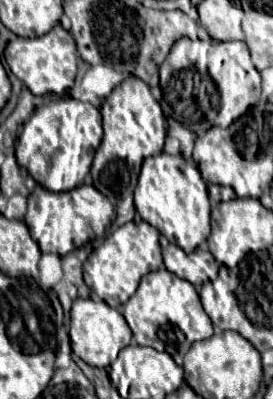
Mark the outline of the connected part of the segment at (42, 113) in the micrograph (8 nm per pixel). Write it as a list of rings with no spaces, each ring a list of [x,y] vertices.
[[[60,98],[40,106],[22,126],[16,142],[16,160],[28,174],[52,192],[64,192],[84,182],[102,142],[102,114],[88,102]]]

